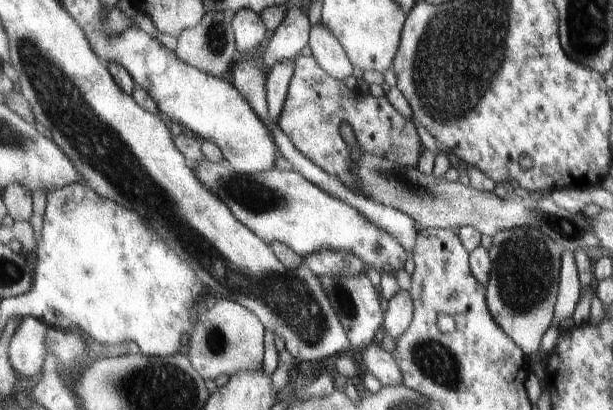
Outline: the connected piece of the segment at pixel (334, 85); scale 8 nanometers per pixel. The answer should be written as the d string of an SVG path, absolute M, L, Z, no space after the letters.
M313 54L299 55L294 61L295 73L290 81L278 123L304 156L361 194L355 188L356 178L350 170L350 148L340 134L342 124L347 122L354 132L359 148L363 151L387 158L396 164L417 168L422 140L418 136L415 120L408 120L402 116L387 96L375 97L370 92L364 94L358 88L350 90L340 79L328 74Z

